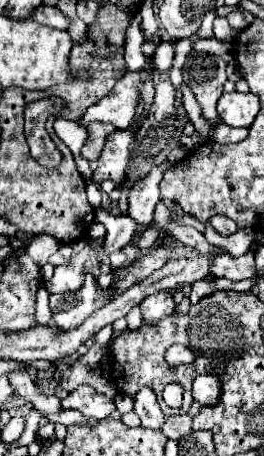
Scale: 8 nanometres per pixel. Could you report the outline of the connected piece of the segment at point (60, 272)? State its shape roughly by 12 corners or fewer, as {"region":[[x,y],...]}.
{"region":[[89,245],[45,281],[49,293],[81,289]]}

